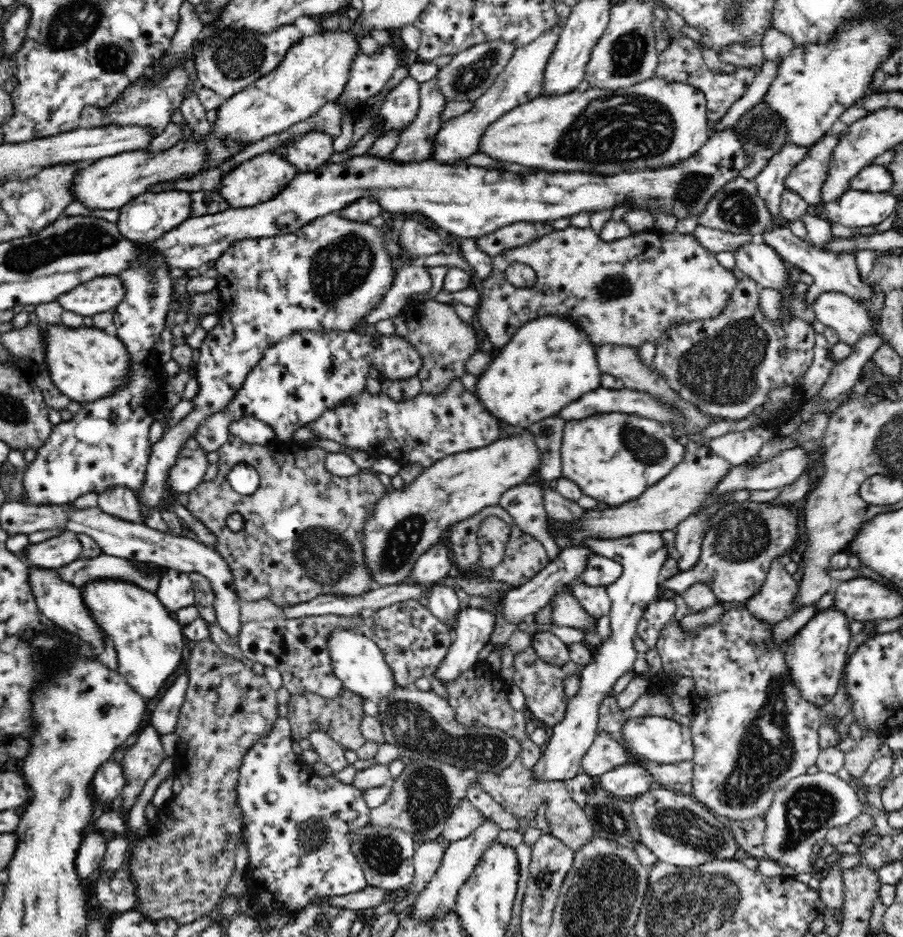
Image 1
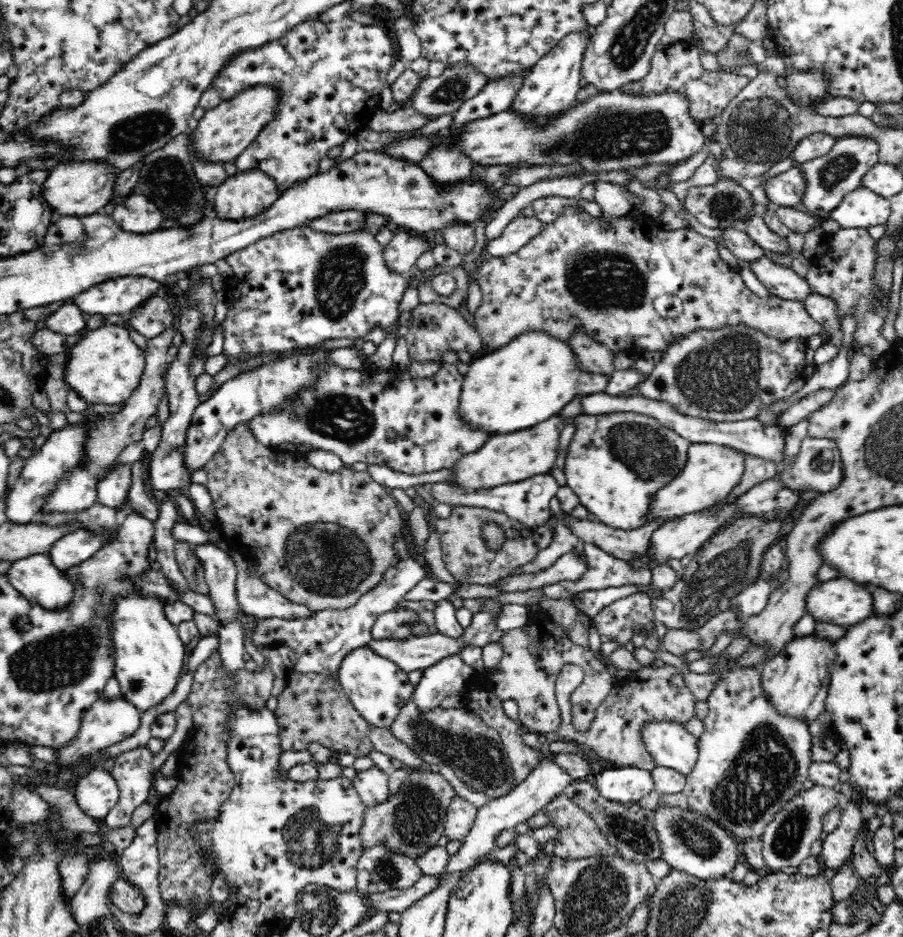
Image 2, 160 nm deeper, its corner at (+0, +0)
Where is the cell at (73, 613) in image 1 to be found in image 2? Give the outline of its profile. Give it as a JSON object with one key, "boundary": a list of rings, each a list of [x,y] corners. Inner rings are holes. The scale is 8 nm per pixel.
{"boundary":[[[33,554],[10,564],[5,574],[8,583],[35,606],[62,609],[74,597],[69,580],[50,560],[48,554]]]}

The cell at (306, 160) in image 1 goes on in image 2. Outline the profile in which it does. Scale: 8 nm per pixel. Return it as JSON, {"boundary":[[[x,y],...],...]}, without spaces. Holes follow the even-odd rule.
{"boundary":[[[347,14],[341,20],[330,21],[326,24],[317,19],[301,22],[292,30],[289,30],[278,41],[272,41],[271,43],[262,45],[257,49],[247,50],[245,53],[240,53],[237,57],[234,57],[233,61],[230,61],[229,65],[226,65],[221,72],[217,74],[217,77],[213,80],[212,84],[218,93],[220,93],[220,97],[222,97],[224,101],[236,98],[236,96],[238,96],[238,94],[243,90],[257,86],[272,87],[279,96],[277,115],[274,116],[273,120],[265,128],[262,128],[258,137],[248,147],[246,147],[246,150],[243,150],[242,154],[239,154],[239,156],[233,160],[232,163],[236,166],[237,171],[242,173],[250,170],[260,170],[262,174],[266,174],[266,177],[276,183],[276,189],[280,192],[278,196],[296,183],[310,180],[312,176],[317,175],[320,161],[326,157],[326,152],[332,150],[332,148],[342,147],[347,139],[368,127],[372,116],[374,116],[374,114],[380,109],[382,99],[380,90],[384,88],[386,78],[388,78],[388,70],[392,68],[394,58],[396,58],[396,50],[394,50],[394,46],[392,46],[392,40],[386,33],[386,29],[372,24],[362,25],[362,23],[352,19],[350,14]]]}

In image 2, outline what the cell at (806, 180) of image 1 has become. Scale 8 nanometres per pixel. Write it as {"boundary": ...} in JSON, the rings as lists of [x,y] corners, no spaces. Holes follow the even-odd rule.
{"boundary":[[[798,167],[788,169],[777,176],[772,176],[764,185],[764,193],[775,207],[798,207],[806,180]]]}

